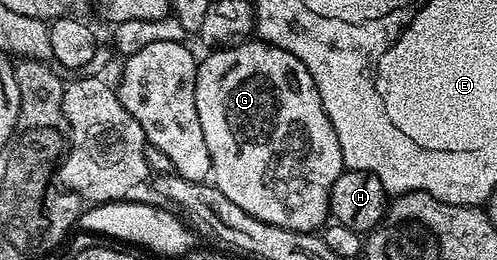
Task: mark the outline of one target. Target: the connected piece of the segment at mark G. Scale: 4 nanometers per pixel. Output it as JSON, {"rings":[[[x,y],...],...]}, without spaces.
{"rings":[[[250,38],[244,44],[235,45],[233,48],[218,48],[208,53],[206,60],[202,59],[197,66],[197,77],[195,78],[195,110],[199,110],[199,126],[203,126],[203,138],[207,142],[207,154],[211,154],[211,183],[235,206],[239,206],[247,214],[259,218],[263,222],[271,222],[271,226],[283,226],[287,230],[296,232],[316,233],[330,219],[329,195],[331,186],[335,186],[335,178],[346,171],[343,162],[343,150],[339,150],[339,138],[335,138],[335,126],[331,126],[331,118],[327,118],[327,110],[323,110],[323,102],[319,98],[319,90],[315,86],[315,78],[287,50],[283,50],[274,44],[267,44],[260,38]]]}

